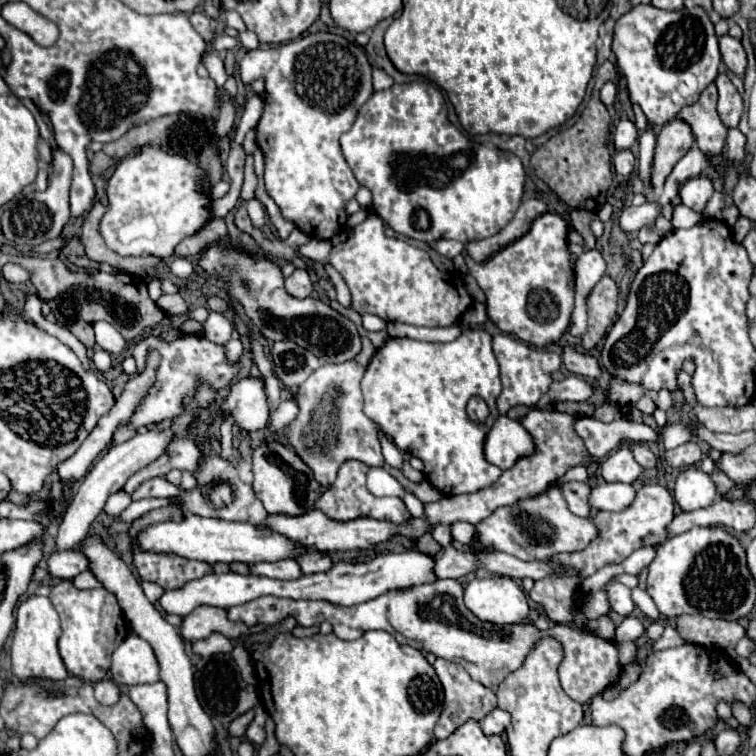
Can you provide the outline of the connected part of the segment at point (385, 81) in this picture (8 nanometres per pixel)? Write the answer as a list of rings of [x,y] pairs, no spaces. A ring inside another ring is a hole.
[[[373,68],[373,88],[375,90],[387,90],[393,86],[393,78],[387,76],[383,70]]]

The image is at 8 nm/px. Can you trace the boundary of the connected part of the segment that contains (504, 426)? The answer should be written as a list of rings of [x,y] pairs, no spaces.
[[[499,416],[487,434],[484,454],[488,462],[504,471],[511,468],[519,456],[531,456],[531,448],[535,448],[535,442],[527,436],[521,422]]]

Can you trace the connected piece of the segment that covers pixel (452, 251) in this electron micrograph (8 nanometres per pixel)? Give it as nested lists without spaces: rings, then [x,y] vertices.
[[[439,240],[437,242],[437,252],[447,256],[447,258],[455,258],[457,254],[465,252],[465,244],[463,242],[455,242],[455,240]]]

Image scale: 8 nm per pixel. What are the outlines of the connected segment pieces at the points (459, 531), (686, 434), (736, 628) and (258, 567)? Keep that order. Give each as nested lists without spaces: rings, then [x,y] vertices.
[[[455,522],[451,526],[451,534],[453,534],[453,540],[457,540],[463,546],[469,546],[475,536],[475,526],[467,524],[467,522]]]
[[[679,422],[679,424],[663,428],[665,448],[675,448],[675,446],[679,446],[679,444],[691,440],[691,438],[693,438],[693,432],[691,432],[689,424],[685,424],[685,422]]]
[[[683,614],[675,620],[679,636],[687,642],[697,642],[703,646],[717,646],[721,650],[733,650],[735,644],[747,636],[739,622],[711,620],[705,616]]]
[[[295,560],[249,564],[249,570],[255,576],[267,576],[267,578],[277,578],[277,580],[295,580],[301,576],[301,568]]]

